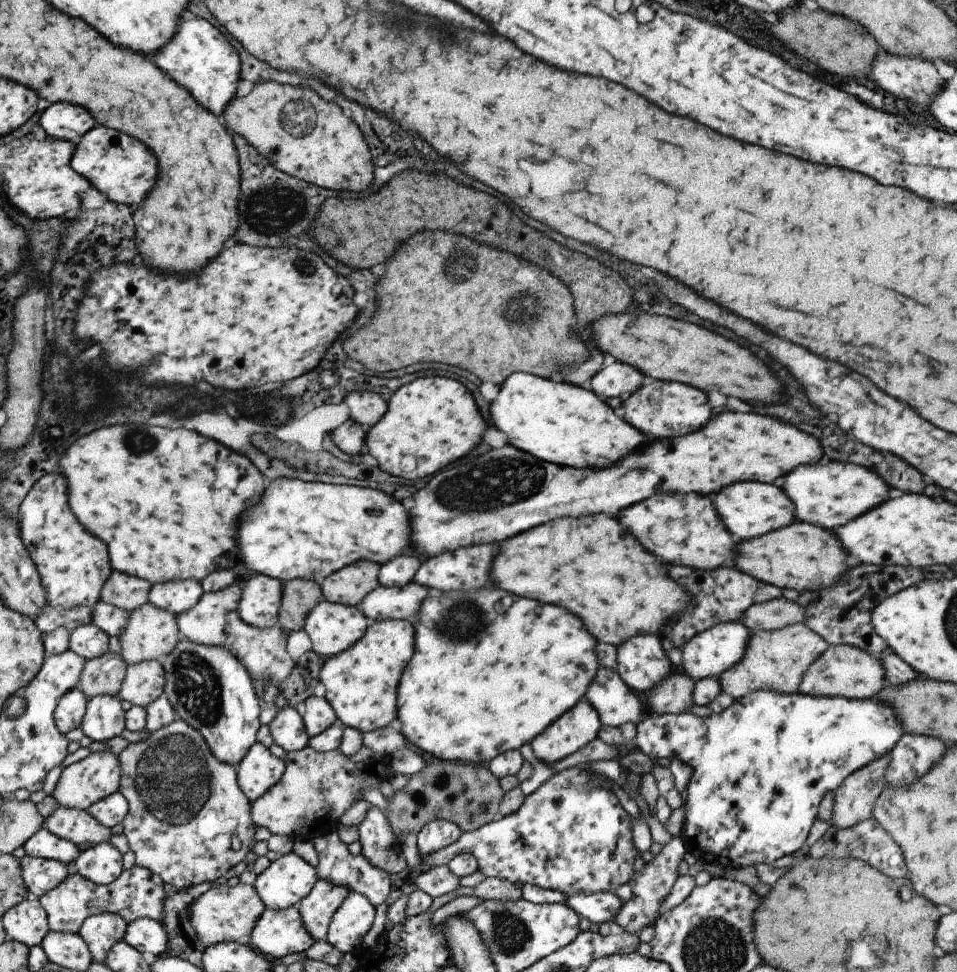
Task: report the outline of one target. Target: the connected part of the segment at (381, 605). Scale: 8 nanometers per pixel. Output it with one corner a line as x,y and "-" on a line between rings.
413,582
400,587
377,587
371,590
358,609
373,621
403,619
414,621
421,602
432,591

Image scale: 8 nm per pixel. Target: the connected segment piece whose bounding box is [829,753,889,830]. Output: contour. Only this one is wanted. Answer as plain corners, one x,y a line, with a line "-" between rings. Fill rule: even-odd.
889,753
852,772
835,790
830,823
845,830
871,817
873,803
883,788

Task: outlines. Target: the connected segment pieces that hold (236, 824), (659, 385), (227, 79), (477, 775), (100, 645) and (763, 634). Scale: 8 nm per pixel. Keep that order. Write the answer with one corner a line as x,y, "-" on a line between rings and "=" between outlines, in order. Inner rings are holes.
175,719
169,726
163,726
159,730
149,731
147,738
143,738
137,744
129,743
128,746
117,754
117,762
119,762
119,778
118,791
127,800
128,810
127,814
123,817
121,822
125,838
128,842
128,850
133,852
134,864
147,869
149,872
159,876
160,880
164,883
171,884
177,889
189,888
203,882
221,882
225,881
228,871
238,862
246,862
250,856
250,850
255,844
254,834
255,826
251,822
249,816
250,802
247,797
241,792
239,785
236,781
236,769
229,764
221,764
213,758
213,754
209,752
205,740
197,730
193,730
189,724
183,722
181,719
=
648,380
633,394
623,397
617,411
633,428
643,432
648,440
677,438
703,428
711,418
711,408
703,390
675,381
=
203,16
180,20
175,26
175,34
153,54
153,62
159,70
169,74
179,86
185,88
195,102
216,117
223,114
229,100
236,97
235,90
240,78
238,54
227,42
225,34
=
450,761
425,765
419,772
410,775
405,786
386,800
386,818
395,836
395,845
399,846
401,836
411,832
417,834
423,824
431,820
449,820
459,826
461,833
477,830
484,824
501,818
498,804
503,793
498,778
486,766
=
84,624
69,633
69,650
85,661
103,656
108,651
109,636
97,626
=
792,624
772,631
755,631
749,637
745,656
718,676
721,693
740,699
749,692
771,691
785,694
799,693
799,682
803,672
813,660
817,660
828,644
809,630
805,624

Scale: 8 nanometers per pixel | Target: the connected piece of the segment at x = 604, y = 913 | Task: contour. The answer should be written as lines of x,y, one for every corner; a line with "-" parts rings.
612,892
579,893
565,897
567,905
579,918
589,922
609,922
619,912
623,900

